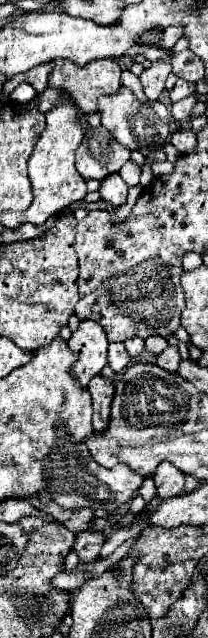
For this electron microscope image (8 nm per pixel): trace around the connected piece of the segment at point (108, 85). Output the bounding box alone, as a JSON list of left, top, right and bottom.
[49,60,121,114]

